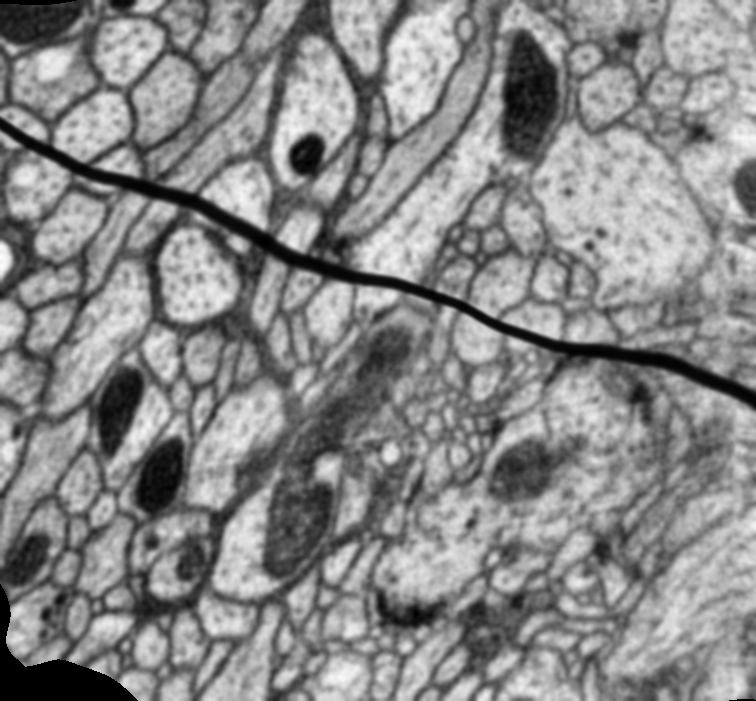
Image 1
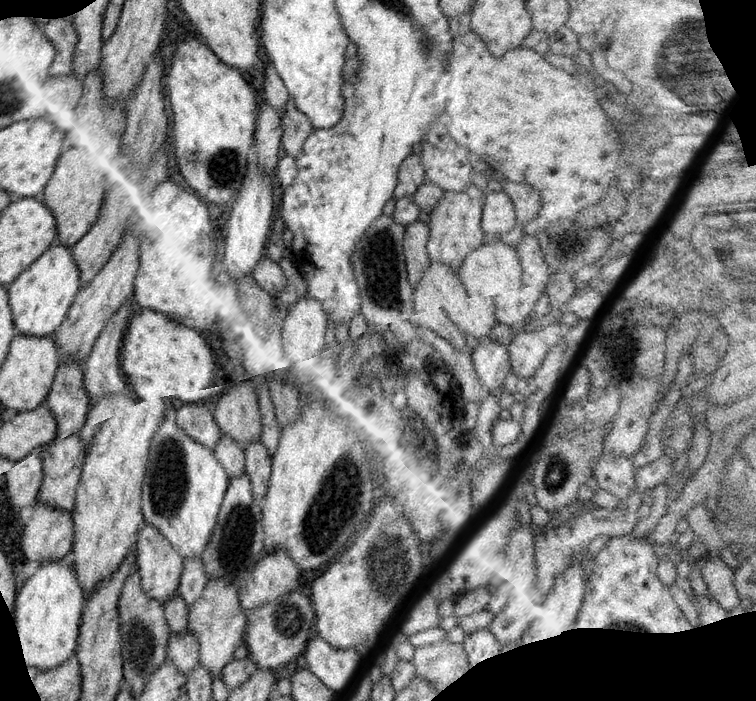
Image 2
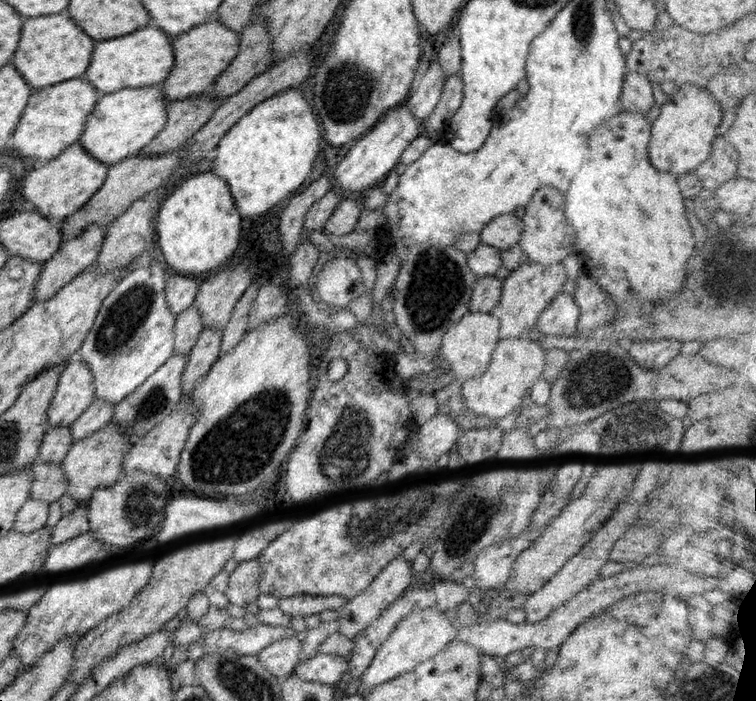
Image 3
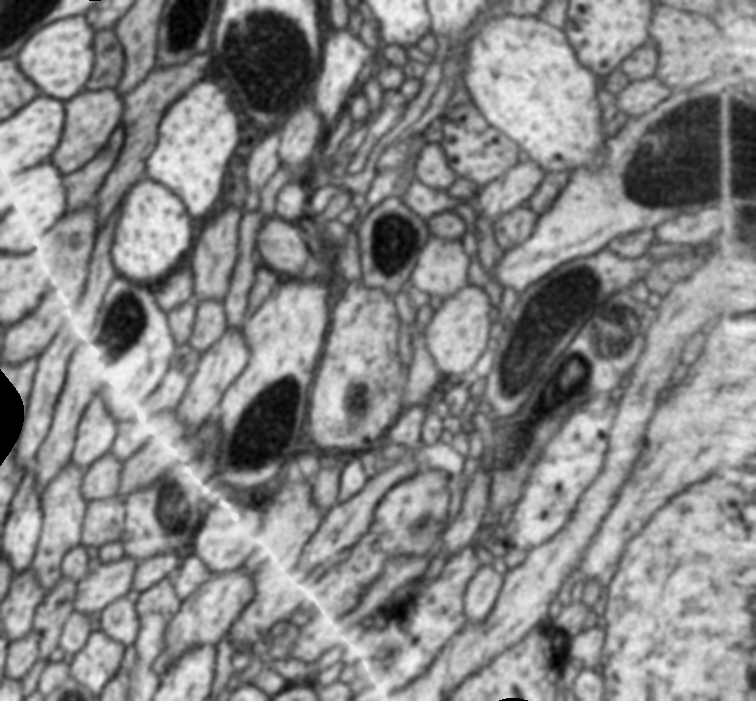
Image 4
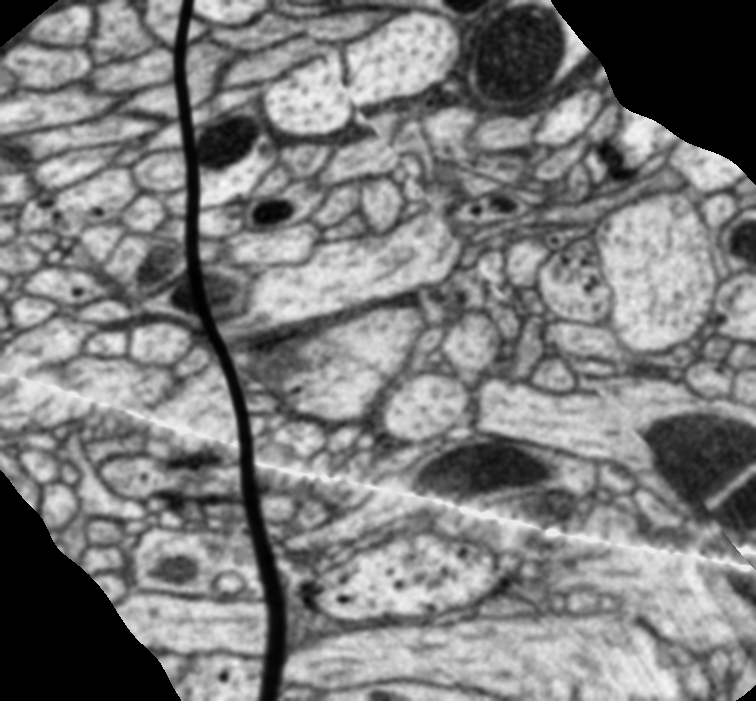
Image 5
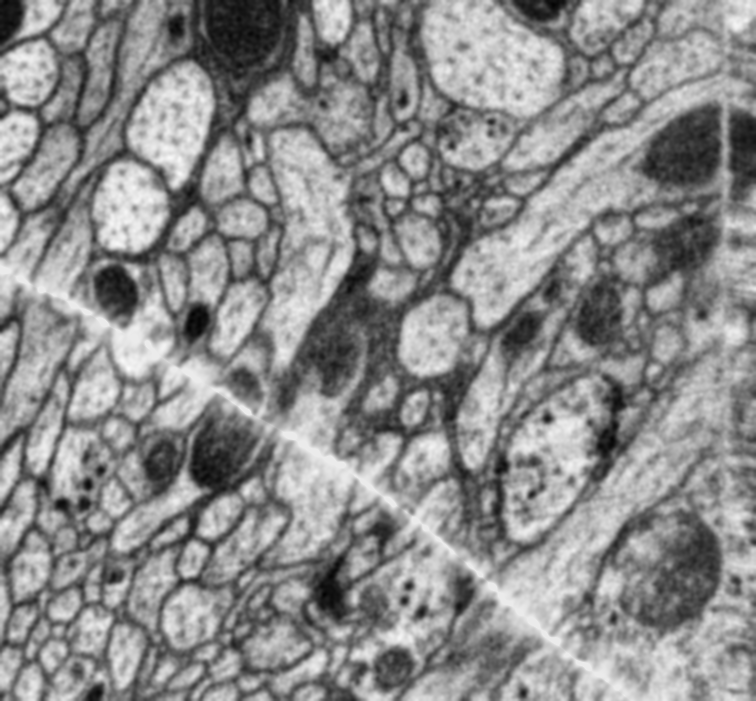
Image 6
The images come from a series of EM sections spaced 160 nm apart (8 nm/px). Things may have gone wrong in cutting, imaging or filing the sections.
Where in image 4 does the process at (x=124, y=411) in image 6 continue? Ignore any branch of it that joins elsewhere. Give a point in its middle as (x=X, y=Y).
(x=130, y=438)

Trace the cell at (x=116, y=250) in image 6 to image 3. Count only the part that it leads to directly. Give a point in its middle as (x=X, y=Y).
(x=200, y=227)

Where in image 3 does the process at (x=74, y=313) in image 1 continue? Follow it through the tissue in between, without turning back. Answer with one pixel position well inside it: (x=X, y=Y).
(x=3, y=300)

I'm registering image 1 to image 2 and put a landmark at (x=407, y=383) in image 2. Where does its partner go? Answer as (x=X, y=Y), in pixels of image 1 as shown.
(x=380, y=370)

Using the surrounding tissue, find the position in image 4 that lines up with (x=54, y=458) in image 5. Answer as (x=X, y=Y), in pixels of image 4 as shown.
(x=235, y=685)

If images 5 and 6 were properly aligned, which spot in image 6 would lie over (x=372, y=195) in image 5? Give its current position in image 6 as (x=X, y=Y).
(x=252, y=236)

